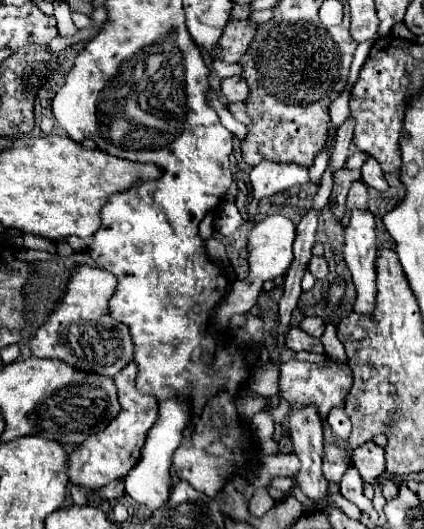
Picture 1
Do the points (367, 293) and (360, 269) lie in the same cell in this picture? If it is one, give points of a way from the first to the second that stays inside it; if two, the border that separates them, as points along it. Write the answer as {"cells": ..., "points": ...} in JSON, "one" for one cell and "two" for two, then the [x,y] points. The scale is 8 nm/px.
{"cells":"one","points":[[364,281]]}

